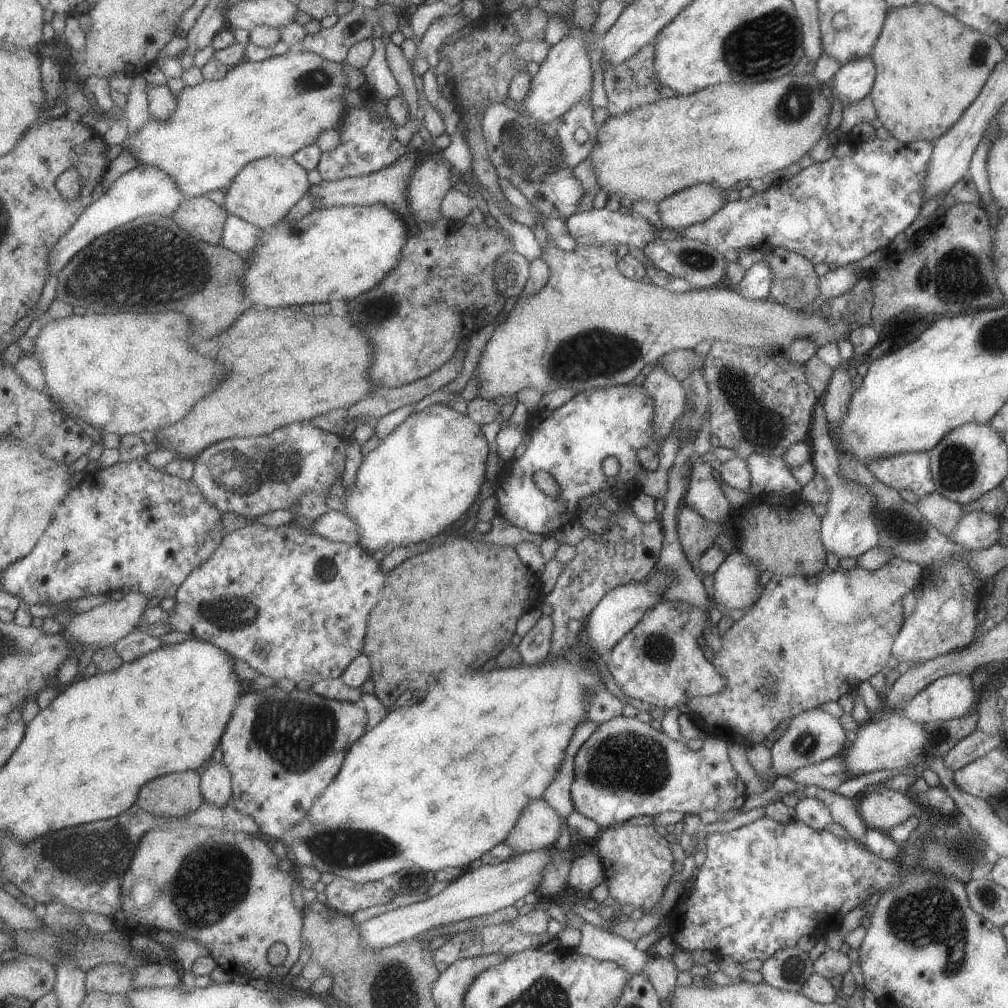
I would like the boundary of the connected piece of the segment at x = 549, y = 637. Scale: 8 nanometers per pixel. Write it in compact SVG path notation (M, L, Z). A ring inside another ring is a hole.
M545 615L527 633L520 644L525 664L538 666L548 660L554 648L554 632L556 632L554 616Z

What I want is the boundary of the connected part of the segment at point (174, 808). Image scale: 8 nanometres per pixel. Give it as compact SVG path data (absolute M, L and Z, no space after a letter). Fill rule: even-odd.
M197 771L175 772L157 778L141 790L140 808L161 817L187 817L207 802L202 788L203 776Z

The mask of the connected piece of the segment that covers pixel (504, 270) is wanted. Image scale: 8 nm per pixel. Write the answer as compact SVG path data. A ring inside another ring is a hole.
M508 252L498 260L496 280L506 296L525 296L532 276L532 261L519 252Z

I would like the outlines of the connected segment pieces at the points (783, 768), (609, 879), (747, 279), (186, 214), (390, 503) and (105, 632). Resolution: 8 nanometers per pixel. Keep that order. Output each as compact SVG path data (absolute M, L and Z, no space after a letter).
M814 707L792 717L786 734L774 742L771 748L773 768L777 775L789 777L790 772L798 768L812 766L830 757L842 755L847 745L846 730L842 728L840 719L824 712L822 708Z
M621 823L602 829L597 846L598 855L605 865L605 884L609 888L609 895L617 903L632 904L646 914L657 907L676 872L671 844L656 831L654 824L632 826Z
M758 261L744 278L734 287L735 291L748 300L764 300L770 298L773 274L767 262Z
M208 195L190 197L174 213L173 219L186 232L210 244L223 244L226 224L229 223L229 210L212 200Z
M435 404L422 412L412 412L399 427L384 439L378 450L363 458L357 481L347 496L345 510L360 526L360 545L368 552L378 552L392 544L414 546L430 541L439 534L451 533L465 519L474 502L478 501L482 485L488 481L490 442L470 414L464 414L447 404Z
M131 591L121 601L113 599L110 603L104 603L95 609L77 613L63 632L71 638L78 638L80 642L90 646L97 646L99 649L109 646L115 647L123 638L138 630L142 616L146 614L150 599L151 597L142 594L142 592Z

